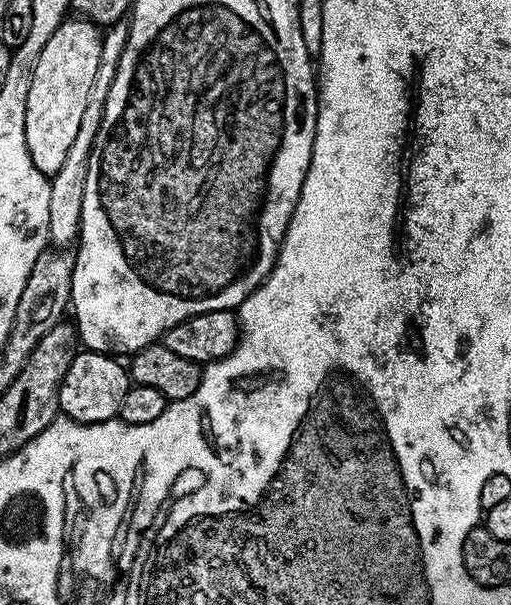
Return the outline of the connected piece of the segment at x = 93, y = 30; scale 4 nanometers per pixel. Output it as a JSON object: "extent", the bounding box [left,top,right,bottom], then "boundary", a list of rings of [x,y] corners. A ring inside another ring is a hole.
{"extent":[25,16,101,176],"boundary":[[[79,16],[68,17],[49,36],[49,44],[41,48],[41,56],[35,65],[33,80],[29,84],[29,100],[25,108],[25,140],[29,144],[29,156],[33,164],[48,176],[61,168],[77,127],[81,125],[81,112],[89,100],[89,88],[93,88],[93,76],[97,76],[97,64],[101,60],[100,27]]]}

